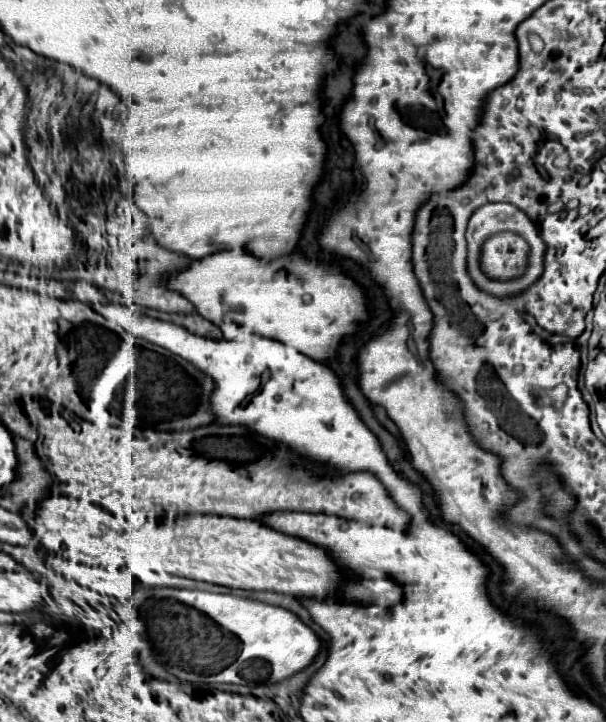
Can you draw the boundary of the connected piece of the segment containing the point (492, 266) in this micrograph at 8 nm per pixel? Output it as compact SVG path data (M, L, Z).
M497 233L483 245L481 267L493 279L511 279L525 269L527 243L515 233Z

